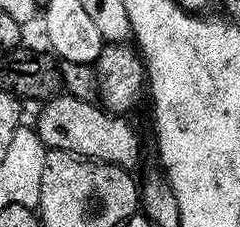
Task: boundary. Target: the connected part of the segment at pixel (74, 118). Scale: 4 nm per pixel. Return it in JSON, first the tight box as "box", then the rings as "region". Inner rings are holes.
{"box":[36,96,142,171],"region":[[[69,96],[51,98],[41,107],[42,115],[38,118],[36,129],[40,140],[46,145],[47,151],[63,150],[65,154],[95,162],[105,162],[108,166],[119,166],[122,170],[137,171],[137,166],[142,162],[142,138],[134,131],[134,126],[125,117],[110,114],[102,109],[101,105],[84,100],[76,100]]]}

